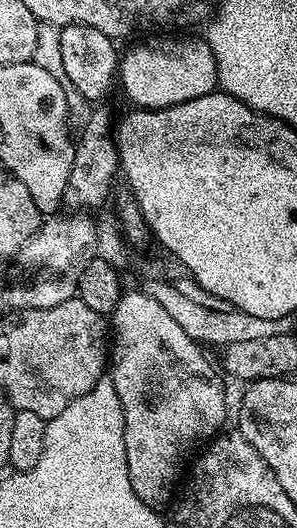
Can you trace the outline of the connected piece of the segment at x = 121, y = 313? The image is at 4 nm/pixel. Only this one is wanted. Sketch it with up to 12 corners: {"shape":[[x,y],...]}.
{"shape":[[141,290],[109,375],[129,482],[156,510],[224,427],[224,377]]}

